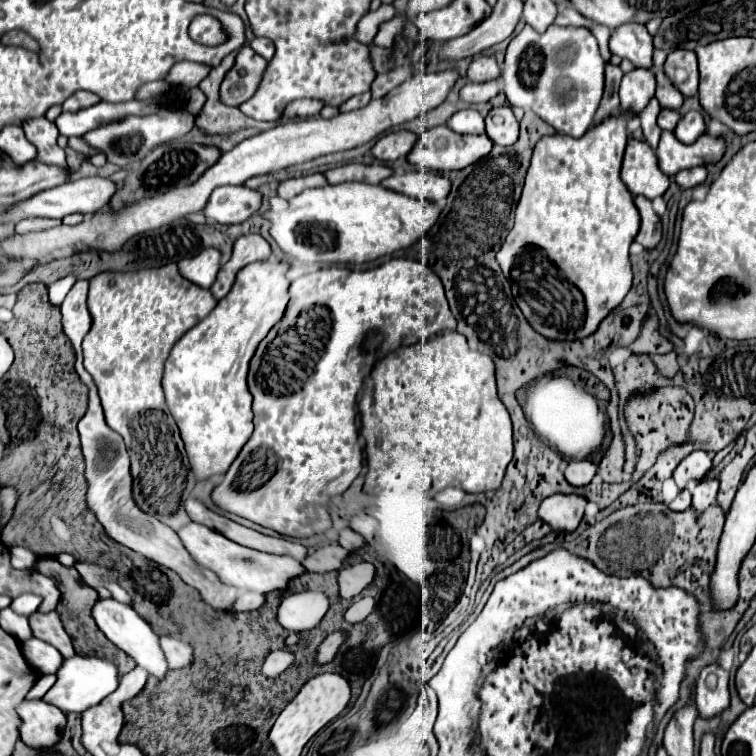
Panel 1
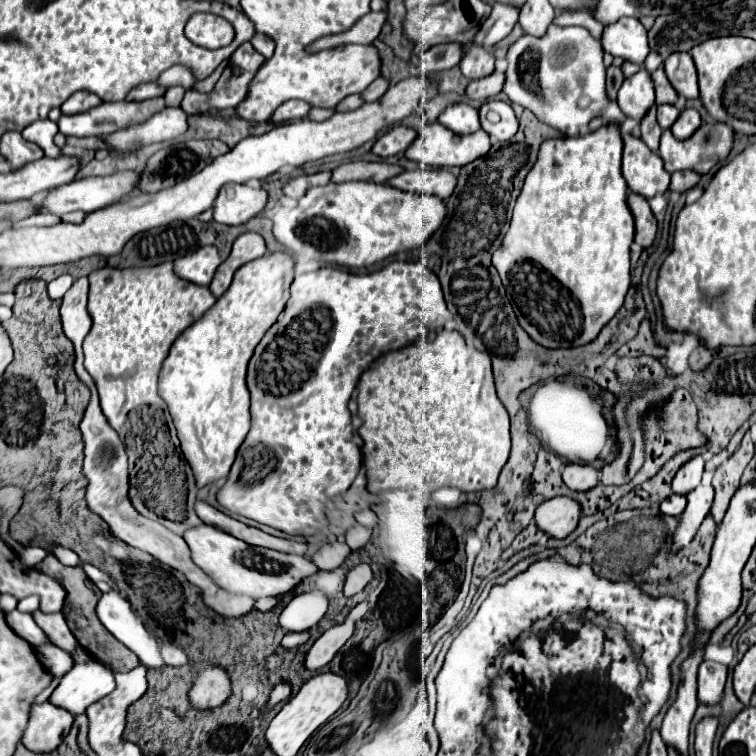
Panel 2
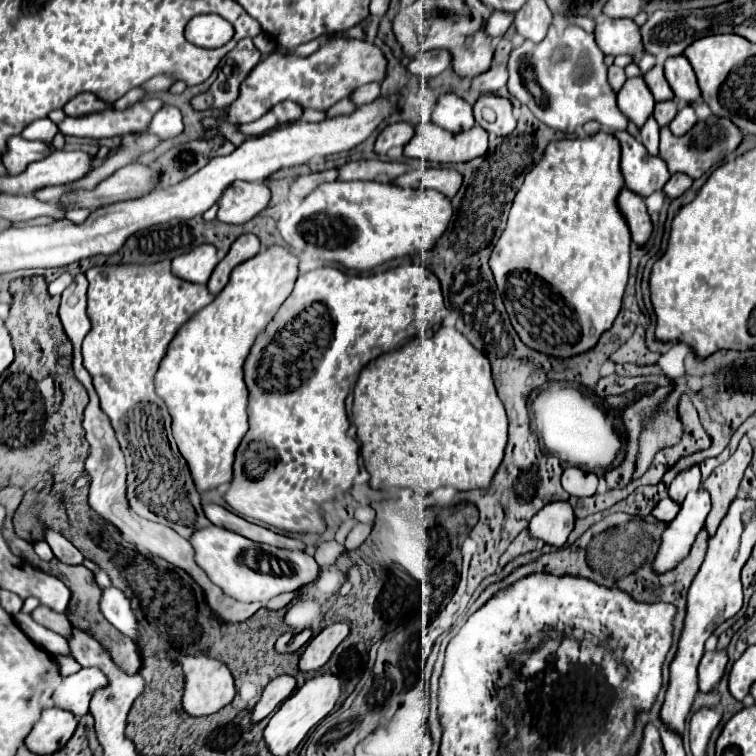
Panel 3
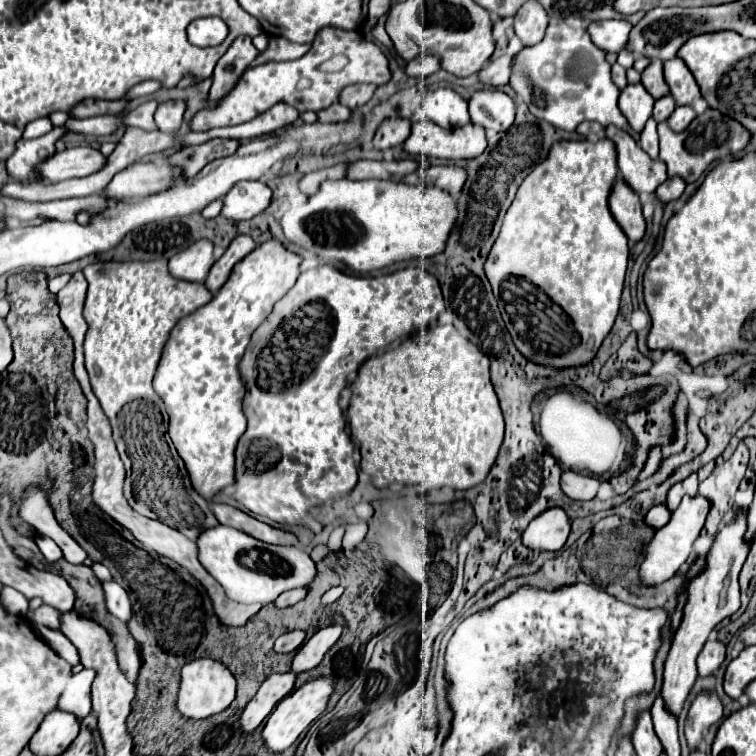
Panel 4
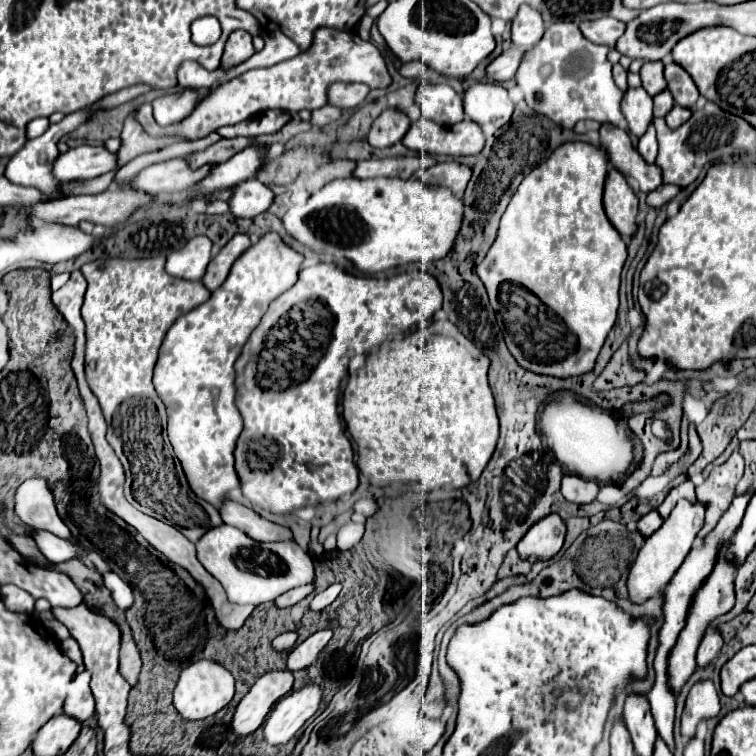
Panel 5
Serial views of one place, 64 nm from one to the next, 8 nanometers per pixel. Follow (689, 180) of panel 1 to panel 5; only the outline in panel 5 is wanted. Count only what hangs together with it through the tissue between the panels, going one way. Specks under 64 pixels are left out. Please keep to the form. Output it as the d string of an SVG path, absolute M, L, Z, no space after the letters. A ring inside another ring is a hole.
M662 184L654 192L648 194L648 204L654 208L662 208L666 202L670 202L680 192L680 186L676 184Z

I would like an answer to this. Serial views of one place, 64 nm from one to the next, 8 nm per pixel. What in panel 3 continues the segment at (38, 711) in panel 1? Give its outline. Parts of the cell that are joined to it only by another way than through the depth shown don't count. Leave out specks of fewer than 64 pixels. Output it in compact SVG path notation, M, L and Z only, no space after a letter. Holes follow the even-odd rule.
M56 706L44 708L38 722L32 726L24 744L30 752L52 754L56 748L62 748L76 730L78 720L72 712L60 710Z

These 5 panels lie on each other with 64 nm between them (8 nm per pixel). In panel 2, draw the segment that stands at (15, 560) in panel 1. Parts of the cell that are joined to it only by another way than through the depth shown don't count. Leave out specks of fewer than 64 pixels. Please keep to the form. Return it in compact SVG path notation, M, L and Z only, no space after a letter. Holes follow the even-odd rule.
M26 546L18 552L18 560L26 568L34 568L44 558L46 558L46 552L42 548L34 548L34 546Z

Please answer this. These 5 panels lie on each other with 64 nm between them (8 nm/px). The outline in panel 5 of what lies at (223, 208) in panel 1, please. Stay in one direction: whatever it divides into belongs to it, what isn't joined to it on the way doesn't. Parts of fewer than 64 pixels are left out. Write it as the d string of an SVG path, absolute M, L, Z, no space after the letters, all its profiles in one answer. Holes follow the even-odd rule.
M252 178L232 188L232 196L228 200L230 214L234 214L236 218L254 218L268 210L272 200L274 200L272 190L266 184Z

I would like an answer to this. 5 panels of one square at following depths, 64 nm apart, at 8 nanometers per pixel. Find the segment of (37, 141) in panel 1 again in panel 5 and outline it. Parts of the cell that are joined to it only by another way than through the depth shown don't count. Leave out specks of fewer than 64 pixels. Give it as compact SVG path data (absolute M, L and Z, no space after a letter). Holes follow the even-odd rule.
M36 118L32 120L26 129L26 135L28 139L34 139L42 136L50 126L50 120L48 118Z

